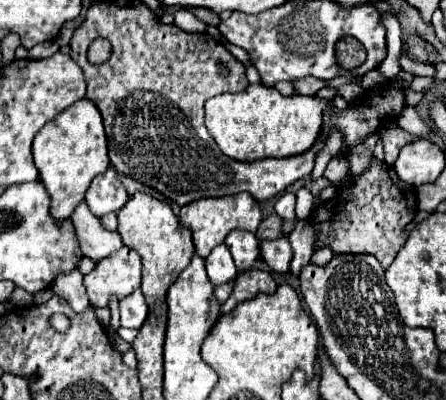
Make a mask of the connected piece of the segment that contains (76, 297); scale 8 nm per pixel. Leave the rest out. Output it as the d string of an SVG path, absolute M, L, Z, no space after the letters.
M79 268L71 270L69 274L59 274L59 280L51 284L51 290L63 296L77 310L85 310L85 306L89 304L89 298L83 286L83 274L79 272Z

